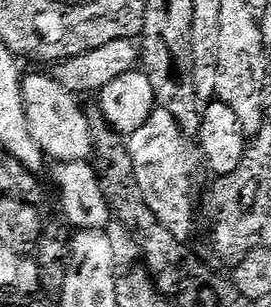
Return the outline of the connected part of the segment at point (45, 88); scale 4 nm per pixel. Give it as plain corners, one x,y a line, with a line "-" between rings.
52,74
29,75
21,80
21,96
25,106
25,125
31,137
41,147
46,156
49,155
57,163
85,161
93,154
91,129
86,110
81,109
78,96
59,85

